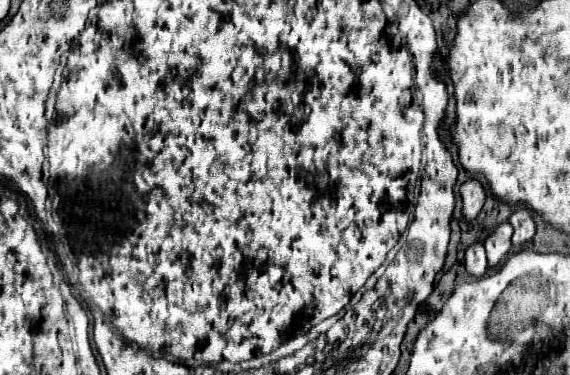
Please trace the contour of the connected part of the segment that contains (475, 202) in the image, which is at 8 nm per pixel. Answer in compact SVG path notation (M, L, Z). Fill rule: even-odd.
M468 179L466 183L460 185L460 195L462 195L462 201L464 201L464 217L468 221L476 219L476 215L480 213L482 205L484 205L484 199L486 199L484 185L476 179Z

